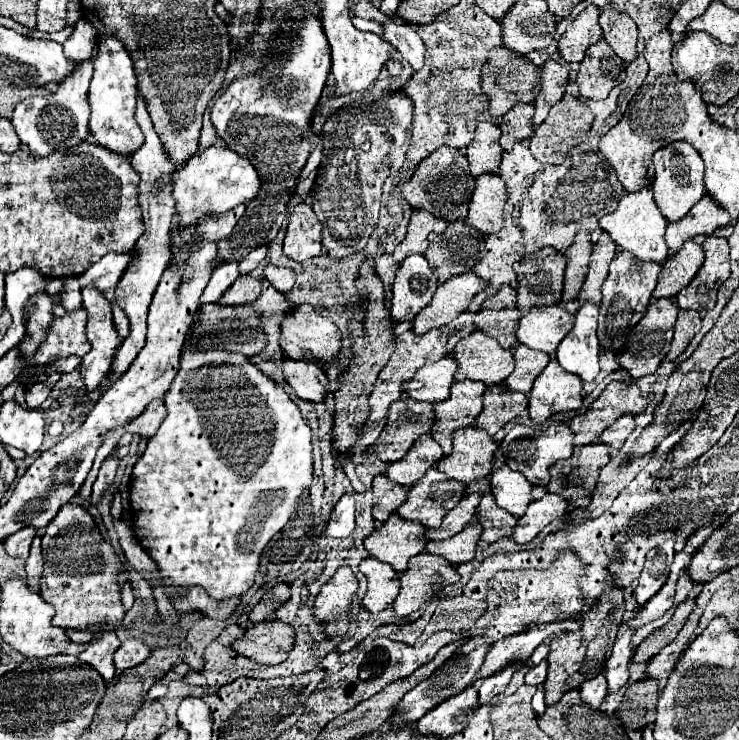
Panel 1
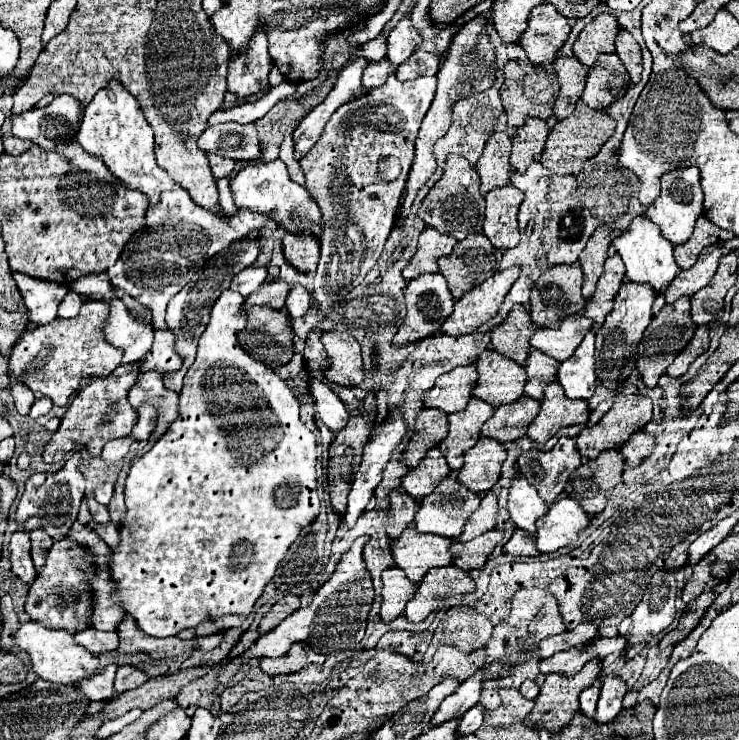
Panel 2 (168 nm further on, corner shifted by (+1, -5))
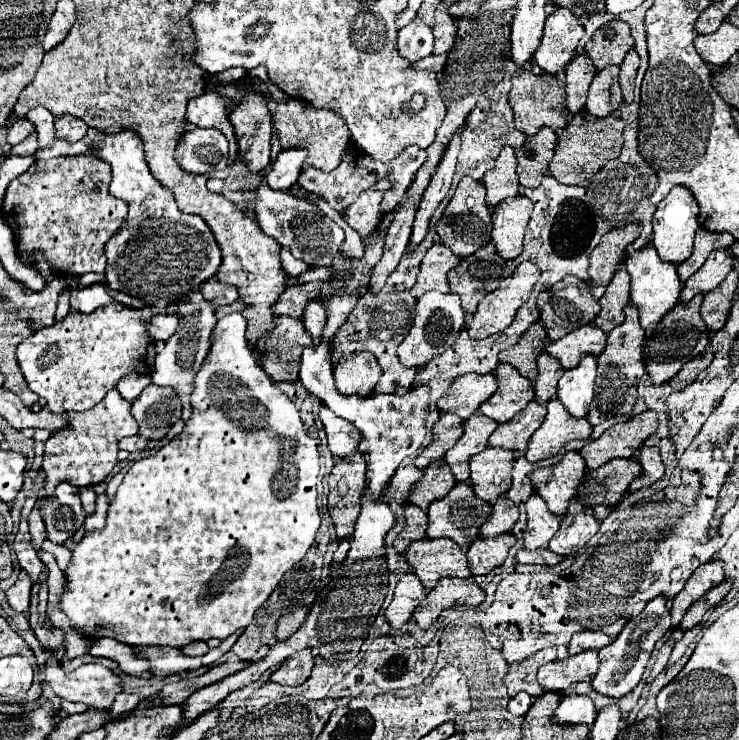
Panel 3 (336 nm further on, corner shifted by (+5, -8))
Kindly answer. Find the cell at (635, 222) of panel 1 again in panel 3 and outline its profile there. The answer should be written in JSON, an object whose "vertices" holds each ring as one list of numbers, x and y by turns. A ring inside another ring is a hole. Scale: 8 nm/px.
{"vertices":[[645,244,639,250,627,252,625,270,631,276,631,302,641,310,641,326,645,332,651,332,659,324,663,314,667,314,679,300,681,280,677,276,677,268,673,266,673,262,661,260,651,244]]}

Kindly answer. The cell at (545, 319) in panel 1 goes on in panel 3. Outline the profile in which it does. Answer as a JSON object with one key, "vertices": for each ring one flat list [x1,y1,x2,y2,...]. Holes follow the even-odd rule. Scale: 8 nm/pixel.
{"vertices":[[585,324,571,330,561,340,545,344,543,350,553,358,557,358,561,366,567,370,567,368,575,368,575,364,579,364,579,358,583,354,593,354,593,356,601,354,605,346,605,338,607,336,603,330,599,330,593,324]]}

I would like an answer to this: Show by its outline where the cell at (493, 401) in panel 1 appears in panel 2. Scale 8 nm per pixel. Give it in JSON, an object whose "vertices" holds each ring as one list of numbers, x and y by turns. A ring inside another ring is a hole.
{"vertices":[[521,397,515,403,501,405,495,415,483,425,483,437,497,439,499,443,515,441,527,433,529,423,539,413,541,403,531,397]]}

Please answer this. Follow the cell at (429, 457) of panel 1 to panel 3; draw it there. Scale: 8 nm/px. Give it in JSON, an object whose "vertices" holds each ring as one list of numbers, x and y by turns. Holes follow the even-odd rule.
{"vertices":[[435,460,423,470,423,478,413,486,413,492,409,494,409,502,427,510,429,502,443,498,453,486,455,486,455,478,447,462]]}

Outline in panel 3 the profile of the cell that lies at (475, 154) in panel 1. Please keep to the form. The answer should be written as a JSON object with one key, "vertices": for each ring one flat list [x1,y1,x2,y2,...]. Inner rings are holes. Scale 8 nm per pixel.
{"vertices":[[503,146,495,160,495,166,487,170,483,176,483,186,487,188,485,202,489,208,497,206,503,198,517,196,519,180,517,180,515,168,517,168,517,158,515,158,513,148]]}

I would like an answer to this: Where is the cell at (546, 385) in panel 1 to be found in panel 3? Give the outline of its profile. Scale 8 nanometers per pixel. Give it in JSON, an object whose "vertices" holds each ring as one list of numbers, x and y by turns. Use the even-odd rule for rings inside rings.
{"vertices":[[551,398,547,402,547,416,543,424,533,432,527,444,525,458,529,462,549,458,557,454,565,442,589,436,591,436,591,424,587,422,587,418,573,418,559,402,559,398]]}

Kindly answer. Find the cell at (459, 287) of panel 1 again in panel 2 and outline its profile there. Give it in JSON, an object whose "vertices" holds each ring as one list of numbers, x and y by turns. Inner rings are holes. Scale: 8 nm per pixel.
{"vertices":[[513,265,501,273,495,273,483,285,465,293,457,303,453,315,443,323,443,333,447,335,467,335,479,325,497,315,505,295,521,273,519,265]]}

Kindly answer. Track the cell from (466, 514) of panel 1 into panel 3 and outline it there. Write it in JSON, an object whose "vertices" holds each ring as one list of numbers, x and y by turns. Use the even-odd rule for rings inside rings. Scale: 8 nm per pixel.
{"vertices":[[505,496,497,498,497,502,493,504,491,516,479,528,479,536,481,538,495,538,503,532,511,532,517,518,519,518,519,508,511,500,507,500]]}

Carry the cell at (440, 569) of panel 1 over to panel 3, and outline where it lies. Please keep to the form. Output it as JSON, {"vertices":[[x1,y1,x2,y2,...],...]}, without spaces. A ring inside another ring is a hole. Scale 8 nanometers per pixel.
{"vertices":[[441,578,437,586,425,596,425,600,415,608,413,620,419,628,429,628,431,622,441,614,441,610,457,606,457,604,469,604,477,606,485,598,485,592,475,584,473,578]]}

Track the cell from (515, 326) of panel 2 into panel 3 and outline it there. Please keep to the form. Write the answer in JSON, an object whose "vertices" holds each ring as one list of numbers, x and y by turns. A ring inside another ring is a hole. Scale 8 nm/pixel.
{"vertices":[[535,322,523,332,523,336,519,338,519,342,515,346,505,348,499,354,499,362,511,364,519,370,519,374,523,374,529,380,535,380,537,356,541,354,545,340,547,340,547,334,543,330,543,324]]}

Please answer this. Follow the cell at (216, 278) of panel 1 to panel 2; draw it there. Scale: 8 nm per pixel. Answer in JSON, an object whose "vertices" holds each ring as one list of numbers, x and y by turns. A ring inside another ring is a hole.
{"vertices":[[223,291,223,295,215,301,211,309,211,321,205,333,199,339,199,351,195,363,189,367,183,383,183,391,179,395,179,419,167,429,167,433,147,451,141,459,137,459,125,481,125,505,127,515,119,527,119,547,111,549,109,557,109,573,115,587,113,599,123,607,127,615,135,619,141,631,151,637,175,637,183,629,197,627,207,619,219,619,225,615,243,615,247,617,261,597,265,585,275,577,275,571,283,557,287,555,293,541,299,533,311,525,319,515,319,495,317,495,317,439,299,419,299,401,287,387,287,383,267,365,255,361,245,353,245,349,237,341,237,333,247,325,245,317,245,297,237,291]]}

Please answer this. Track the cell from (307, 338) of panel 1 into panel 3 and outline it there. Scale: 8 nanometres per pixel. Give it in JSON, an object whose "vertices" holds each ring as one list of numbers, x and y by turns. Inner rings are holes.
{"vertices":[[353,352,333,366,341,394,367,396,379,382,381,368,371,352]]}

